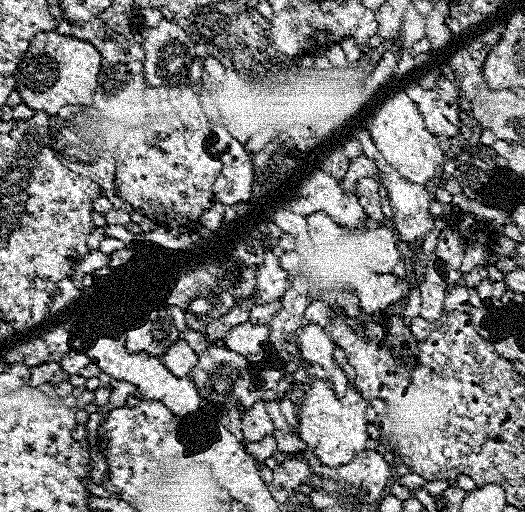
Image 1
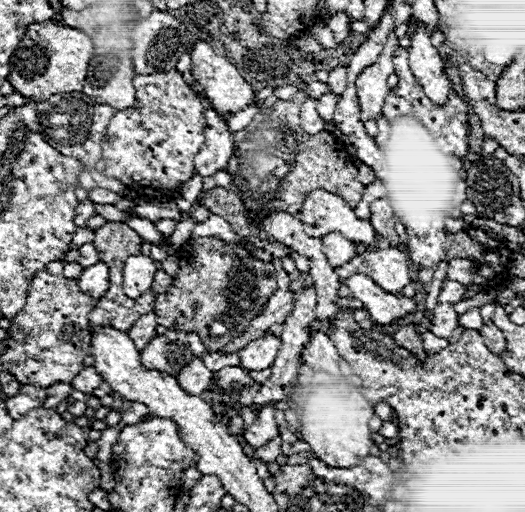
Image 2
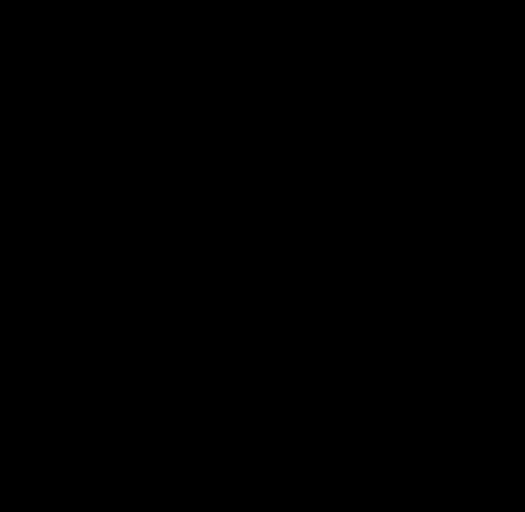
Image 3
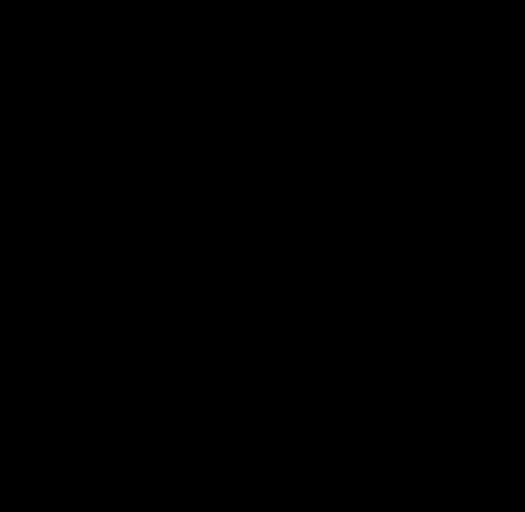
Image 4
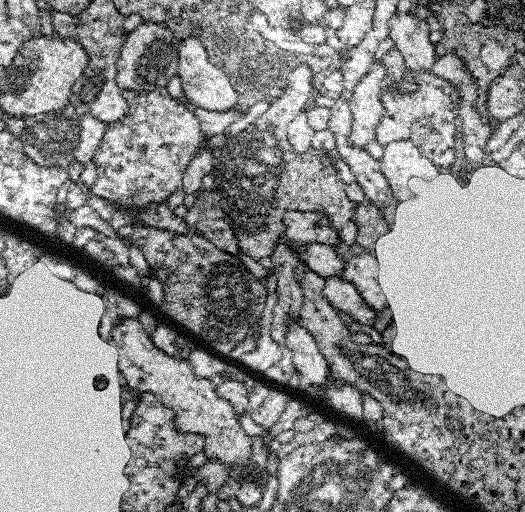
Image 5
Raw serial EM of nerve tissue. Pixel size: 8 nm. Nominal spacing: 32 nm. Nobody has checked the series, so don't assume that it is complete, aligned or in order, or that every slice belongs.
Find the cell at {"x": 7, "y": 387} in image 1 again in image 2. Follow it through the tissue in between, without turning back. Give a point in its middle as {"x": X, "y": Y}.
{"x": 31, "y": 397}

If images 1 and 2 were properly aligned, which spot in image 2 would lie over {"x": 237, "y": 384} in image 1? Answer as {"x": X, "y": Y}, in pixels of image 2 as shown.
{"x": 246, "y": 397}

